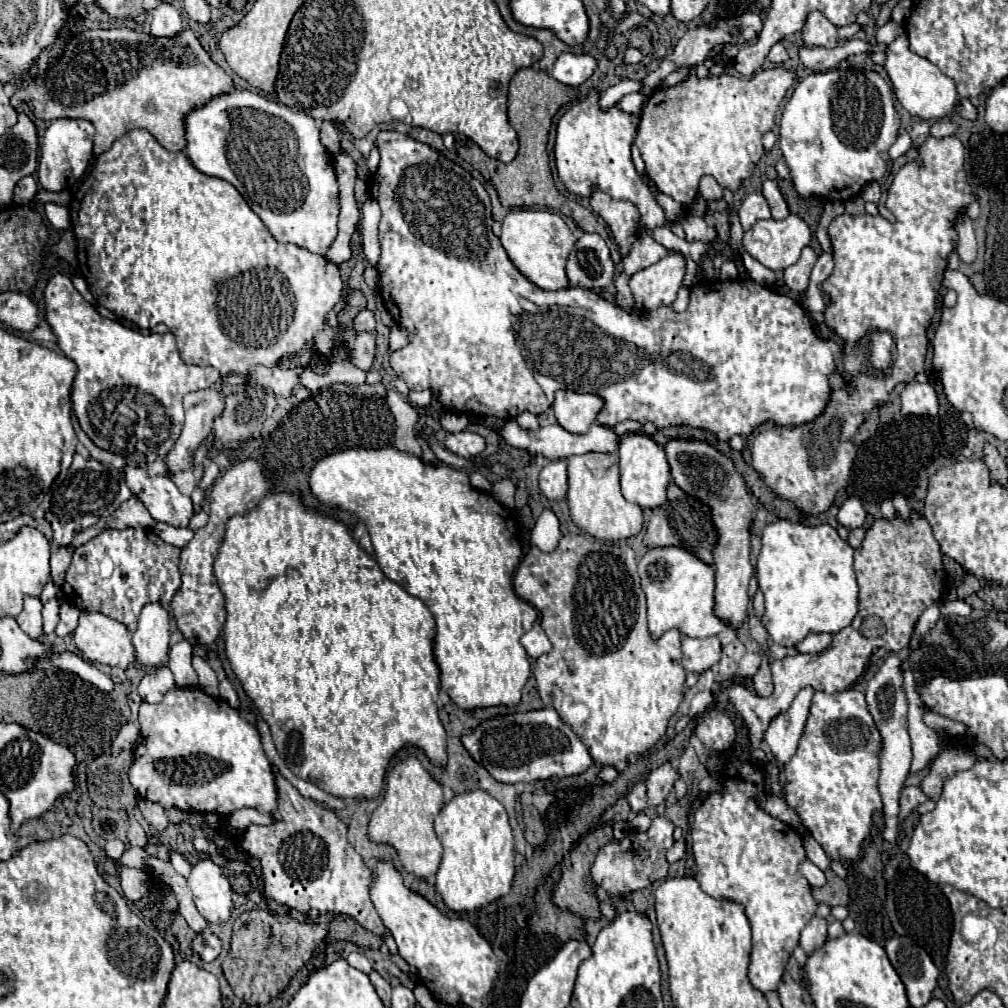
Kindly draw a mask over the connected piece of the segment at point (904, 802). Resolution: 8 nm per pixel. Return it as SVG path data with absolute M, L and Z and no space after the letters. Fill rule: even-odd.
M906 786L902 790L902 800L900 800L900 820L904 820L918 804L922 804L926 798L926 794L920 790L920 786Z

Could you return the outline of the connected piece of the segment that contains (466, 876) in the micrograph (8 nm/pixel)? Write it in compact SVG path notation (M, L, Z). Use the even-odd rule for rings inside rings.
M486 792L454 796L434 820L444 848L436 874L436 890L452 912L478 910L510 892L514 876L514 836L504 806Z

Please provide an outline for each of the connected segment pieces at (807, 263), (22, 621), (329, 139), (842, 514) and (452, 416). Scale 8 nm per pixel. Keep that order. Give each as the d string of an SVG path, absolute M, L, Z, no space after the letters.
M806 246L802 250L798 262L784 270L784 282L786 282L786 286L790 290L796 290L796 292L806 292L808 280L810 280L810 272L812 272L816 260L818 260L816 252L810 246Z
M26 596L24 598L24 610L18 614L16 622L20 628L30 636L30 638L40 638L42 632L42 602L36 596Z
M324 121L320 130L320 140L330 154L340 154L340 138L342 134L338 132L334 124L330 121Z
M848 498L838 512L838 524L844 526L846 530L854 530L860 528L864 520L866 520L866 512L862 508L862 502L858 498Z
M446 412L440 418L440 426L446 432L462 432L468 426L468 418L464 414L458 414L458 412Z

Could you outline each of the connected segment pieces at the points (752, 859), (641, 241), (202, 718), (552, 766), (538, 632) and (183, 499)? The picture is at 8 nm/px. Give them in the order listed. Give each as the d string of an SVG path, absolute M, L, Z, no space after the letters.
M734 758L732 766L728 768L728 776L736 778L738 782L724 782L724 790L712 792L694 814L694 824L692 824L692 834L690 834L692 856L696 862L694 878L698 880L700 888L708 896L736 902L744 908L744 914L752 926L752 944L754 944L750 968L748 968L748 980L756 990L760 990L762 994L768 994L778 988L782 974L786 970L788 958L798 946L800 930L810 922L810 918L816 912L816 902L810 896L808 880L798 872L798 864L806 858L800 836L794 832L794 828L786 826L778 818L758 808L756 798L766 792L762 768Z
M644 234L644 236L638 236L636 242L632 244L630 252L622 258L624 262L624 272L628 276L632 276L634 272L638 272L640 268L646 268L650 266L652 262L658 262L660 258L664 258L666 254L672 254L674 250L666 250L662 248L662 244L654 242L654 238L650 234Z
M172 688L160 704L142 702L138 720L142 742L134 748L134 764L128 770L128 778L142 798L164 808L178 806L182 812L232 814L240 808L256 808L258 812L266 814L274 812L276 784L268 758L262 750L260 734L252 724L244 722L240 714L224 700L218 702L202 690Z
M554 708L530 710L530 712L512 712L502 714L496 718L488 718L480 722L470 734L462 736L462 746L468 754L482 764L488 774L504 784L518 784L518 782L538 782L548 778L562 778L582 774L588 766L594 764L586 746L570 726L566 726Z
M538 622L532 626L532 630L528 630L528 632L522 636L520 642L522 642L522 646L526 648L526 654L528 654L530 658L540 658L542 654L550 652L550 648L552 648L548 636L544 634L544 630L542 630L542 626L540 626Z
M126 466L124 474L128 488L142 500L154 520L180 528L188 526L190 518L194 516L194 504L190 496L180 494L168 476L150 476L138 466Z

